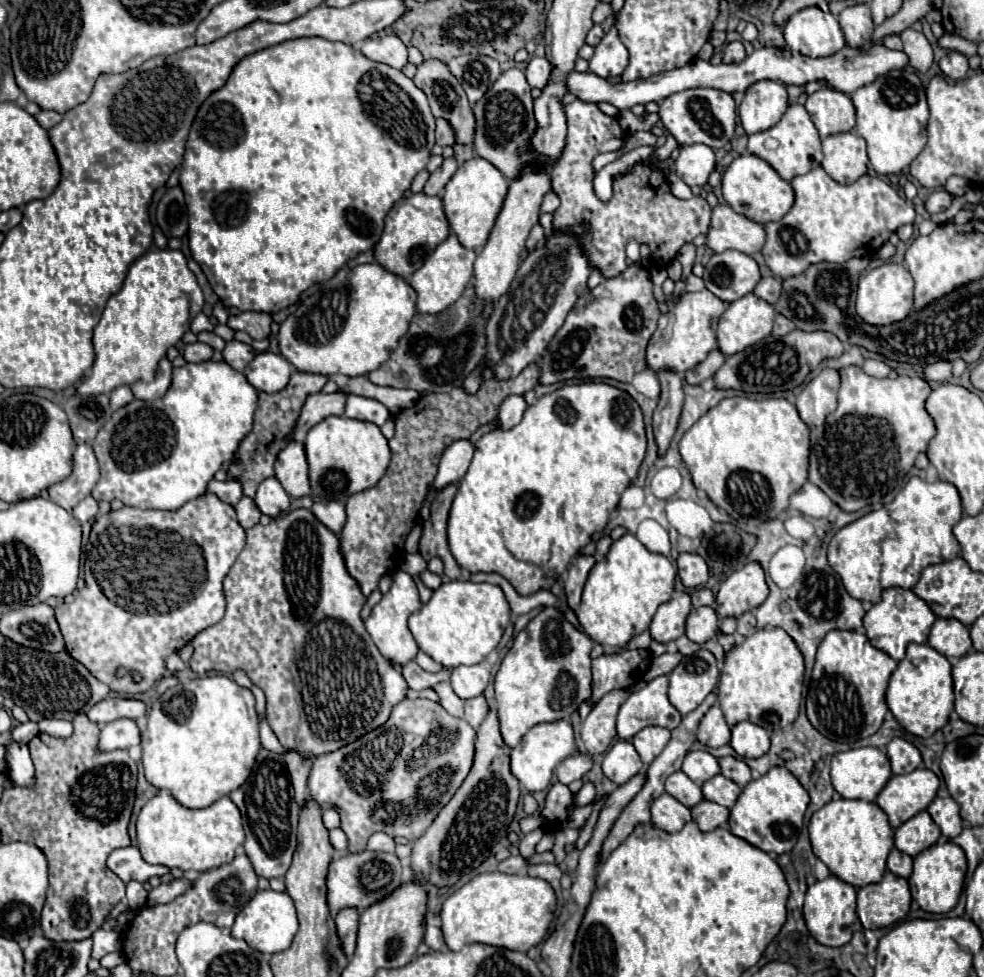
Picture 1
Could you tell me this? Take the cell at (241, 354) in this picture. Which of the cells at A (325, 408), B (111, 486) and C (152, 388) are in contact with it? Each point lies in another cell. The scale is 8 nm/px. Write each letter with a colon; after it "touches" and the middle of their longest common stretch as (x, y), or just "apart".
A: apart
B: touches (230, 365)
C: apart

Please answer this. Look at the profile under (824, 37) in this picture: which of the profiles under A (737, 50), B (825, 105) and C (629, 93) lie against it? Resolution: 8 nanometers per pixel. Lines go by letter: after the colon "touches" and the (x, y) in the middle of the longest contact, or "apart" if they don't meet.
A: apart
B: apart
C: touches (813, 57)

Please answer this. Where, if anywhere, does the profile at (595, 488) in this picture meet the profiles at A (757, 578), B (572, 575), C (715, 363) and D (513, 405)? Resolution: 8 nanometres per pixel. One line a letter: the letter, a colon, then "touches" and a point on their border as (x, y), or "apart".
A: apart
B: touches (569, 565)
C: apart
D: touches (517, 423)

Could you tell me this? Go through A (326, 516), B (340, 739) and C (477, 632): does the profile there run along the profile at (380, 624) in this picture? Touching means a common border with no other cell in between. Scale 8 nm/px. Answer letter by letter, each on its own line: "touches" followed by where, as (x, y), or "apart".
A: apart
B: touches (374, 644)
C: touches (410, 630)

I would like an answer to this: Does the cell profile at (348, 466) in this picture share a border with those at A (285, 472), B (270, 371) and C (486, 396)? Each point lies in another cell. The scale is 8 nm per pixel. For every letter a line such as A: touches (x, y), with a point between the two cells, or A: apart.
A: touches (307, 467)
B: apart
C: touches (379, 479)

